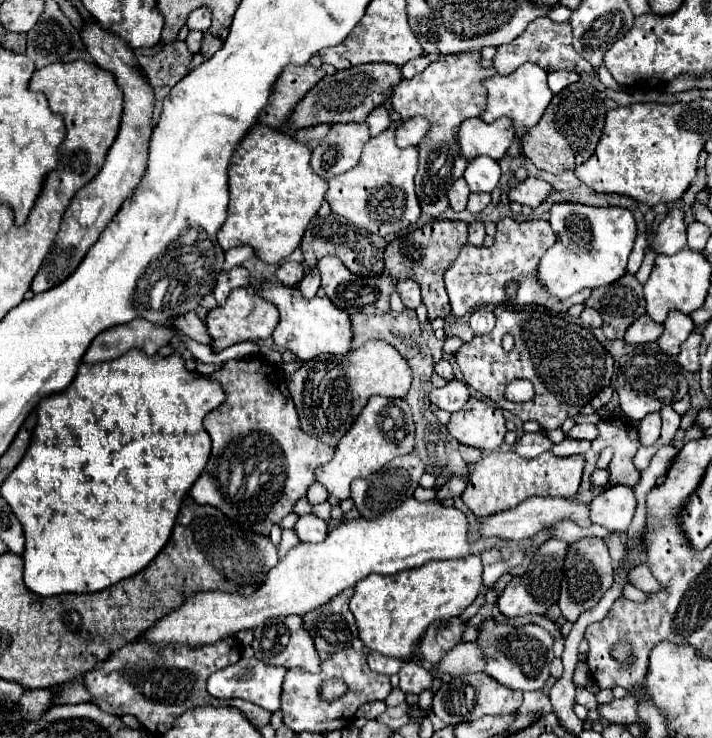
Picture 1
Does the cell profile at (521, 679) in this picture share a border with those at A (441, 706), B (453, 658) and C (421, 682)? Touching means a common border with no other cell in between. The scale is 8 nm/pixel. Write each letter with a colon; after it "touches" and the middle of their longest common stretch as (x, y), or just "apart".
A: touches (502, 683)
B: touches (482, 654)
C: apart

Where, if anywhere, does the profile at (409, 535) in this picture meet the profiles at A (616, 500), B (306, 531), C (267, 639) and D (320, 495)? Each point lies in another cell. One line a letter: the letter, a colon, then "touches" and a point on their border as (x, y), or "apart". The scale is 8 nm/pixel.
A: apart
B: touches (318, 542)
C: touches (276, 617)
D: apart

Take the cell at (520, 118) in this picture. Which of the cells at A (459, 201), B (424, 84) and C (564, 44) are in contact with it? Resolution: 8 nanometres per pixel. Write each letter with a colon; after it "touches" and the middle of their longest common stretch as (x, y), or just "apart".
A: apart
B: touches (486, 93)
C: touches (521, 65)

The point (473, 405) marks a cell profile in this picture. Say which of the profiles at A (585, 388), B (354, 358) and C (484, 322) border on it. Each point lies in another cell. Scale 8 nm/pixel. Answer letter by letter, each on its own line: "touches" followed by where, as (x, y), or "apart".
A: touches (489, 401)
B: apart
C: apart

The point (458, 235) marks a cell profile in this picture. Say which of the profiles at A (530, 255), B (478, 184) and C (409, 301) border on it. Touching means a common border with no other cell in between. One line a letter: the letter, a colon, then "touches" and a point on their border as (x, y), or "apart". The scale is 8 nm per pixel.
A: touches (444, 279)
B: apart
C: touches (413, 281)

